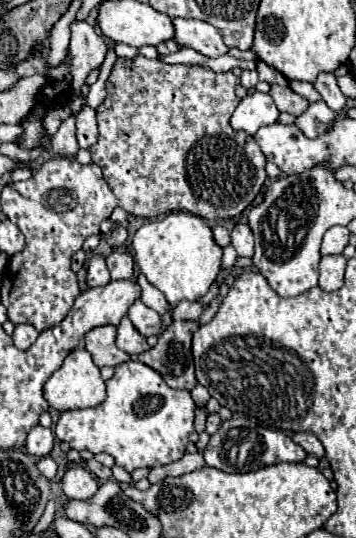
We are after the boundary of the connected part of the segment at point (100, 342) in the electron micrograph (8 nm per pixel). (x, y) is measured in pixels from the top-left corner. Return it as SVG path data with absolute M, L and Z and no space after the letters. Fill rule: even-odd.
M99 326L85 334L85 348L99 368L103 366L115 368L131 358L127 352L115 346L115 336L117 336L115 326Z

